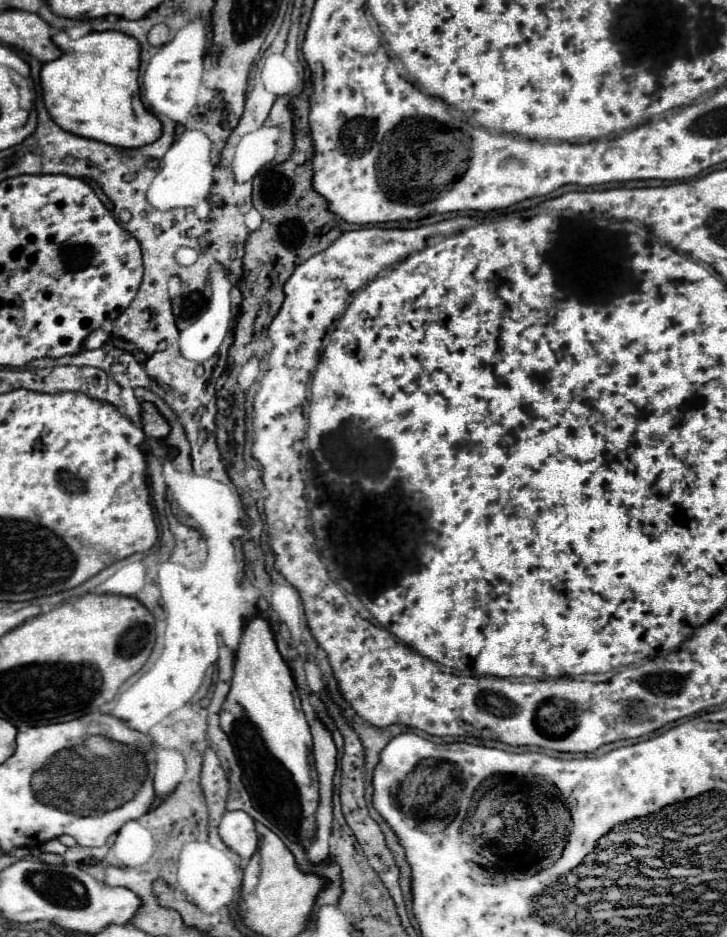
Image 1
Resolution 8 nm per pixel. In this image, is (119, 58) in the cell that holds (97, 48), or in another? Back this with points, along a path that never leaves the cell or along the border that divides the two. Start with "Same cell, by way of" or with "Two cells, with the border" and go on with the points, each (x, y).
Same cell, by way of (108, 48)

